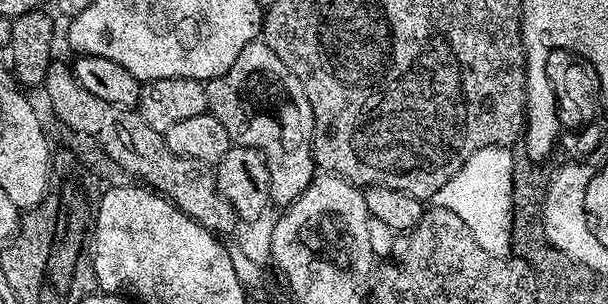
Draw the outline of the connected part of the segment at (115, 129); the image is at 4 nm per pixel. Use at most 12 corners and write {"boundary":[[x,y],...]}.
{"boundary":[[52,60],[56,119],[211,233],[236,213],[212,166]]}

